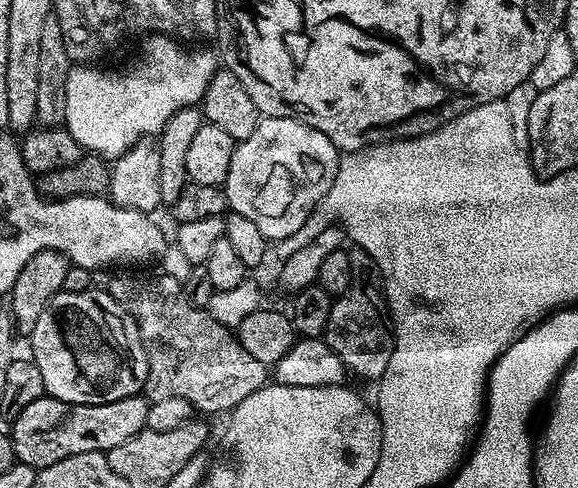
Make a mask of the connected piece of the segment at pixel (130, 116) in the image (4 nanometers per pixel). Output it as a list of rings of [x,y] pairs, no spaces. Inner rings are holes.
[[[153,34],[148,37],[149,40],[145,44],[145,53],[134,62],[130,68],[125,68],[122,72],[104,72],[103,69],[97,68],[101,66],[73,66],[69,69],[69,77],[67,78],[67,114],[65,115],[64,127],[71,134],[71,138],[75,138],[75,142],[79,142],[79,146],[86,153],[99,156],[102,158],[116,158],[121,156],[129,148],[135,146],[135,142],[146,138],[156,137],[162,130],[163,126],[167,126],[167,122],[176,112],[184,108],[191,108],[202,103],[204,92],[207,90],[208,83],[211,82],[212,76],[219,69],[219,60],[216,55],[212,56],[209,52],[204,52],[201,46],[186,46],[184,43],[178,42],[174,37],[168,34]]]

